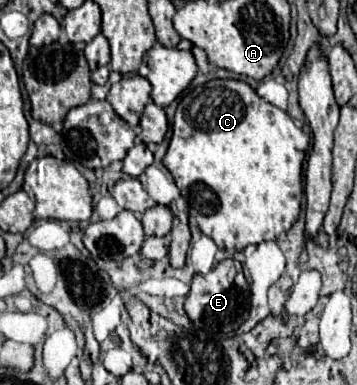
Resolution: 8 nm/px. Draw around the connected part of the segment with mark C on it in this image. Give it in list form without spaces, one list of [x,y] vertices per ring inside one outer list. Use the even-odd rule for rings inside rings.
[[[211,80],[181,98],[163,164],[173,174],[201,232],[221,250],[235,252],[249,244],[277,240],[295,224],[304,196],[301,172],[309,144],[311,138],[295,126],[289,114],[259,98],[249,84],[241,80]]]

